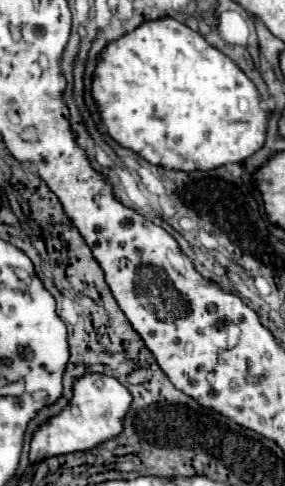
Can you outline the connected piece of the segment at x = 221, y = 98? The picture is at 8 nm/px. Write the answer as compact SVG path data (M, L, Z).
M171 16L143 22L135 30L109 42L101 54L91 80L91 96L109 136L143 160L167 170L213 170L227 162L241 162L265 142L267 112L259 106L255 84L239 66L207 44L203 36Z

